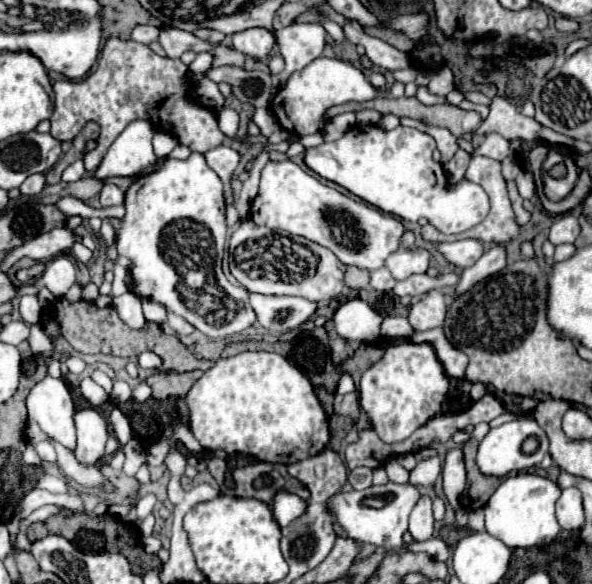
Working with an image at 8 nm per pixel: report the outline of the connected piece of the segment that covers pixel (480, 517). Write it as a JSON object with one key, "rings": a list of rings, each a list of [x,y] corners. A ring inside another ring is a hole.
{"rings":[[[482,509],[472,511],[468,515],[468,527],[474,529],[474,531],[484,531],[484,511]]]}

